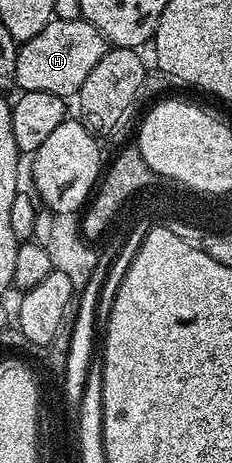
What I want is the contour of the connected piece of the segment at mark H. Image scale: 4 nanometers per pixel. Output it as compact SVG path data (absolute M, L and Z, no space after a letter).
M53 17L52 21L30 40L26 40L16 52L16 86L21 91L50 92L65 100L79 95L86 76L90 76L94 64L110 48L110 43L84 18Z

